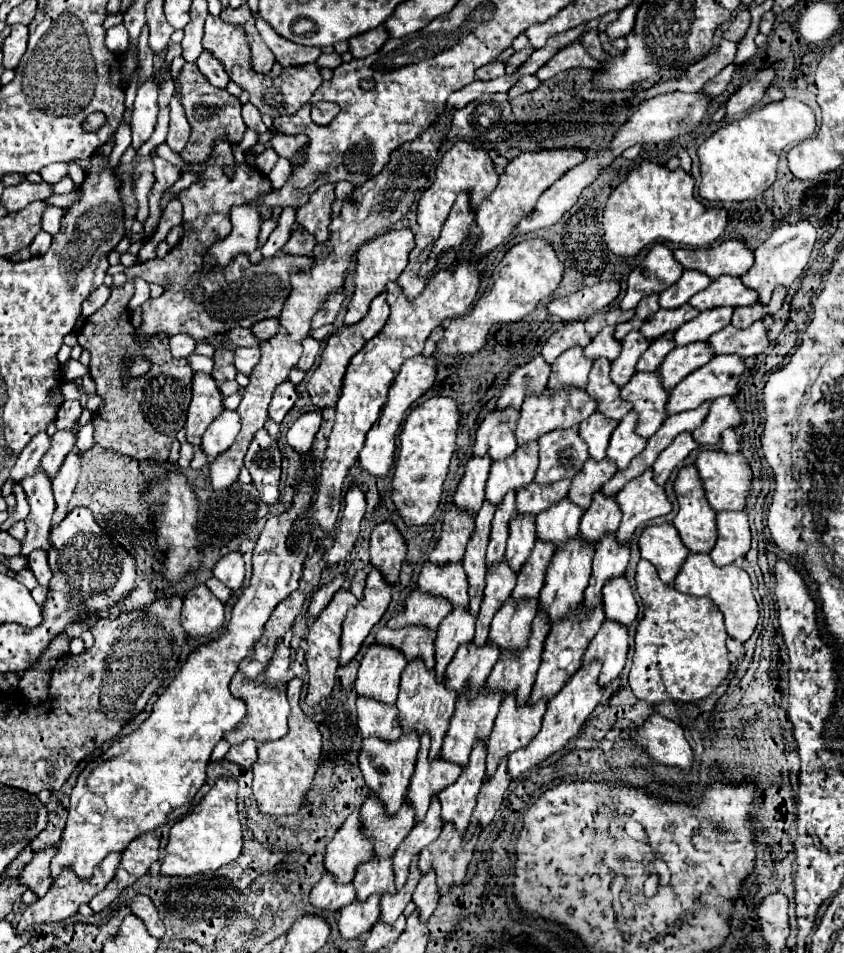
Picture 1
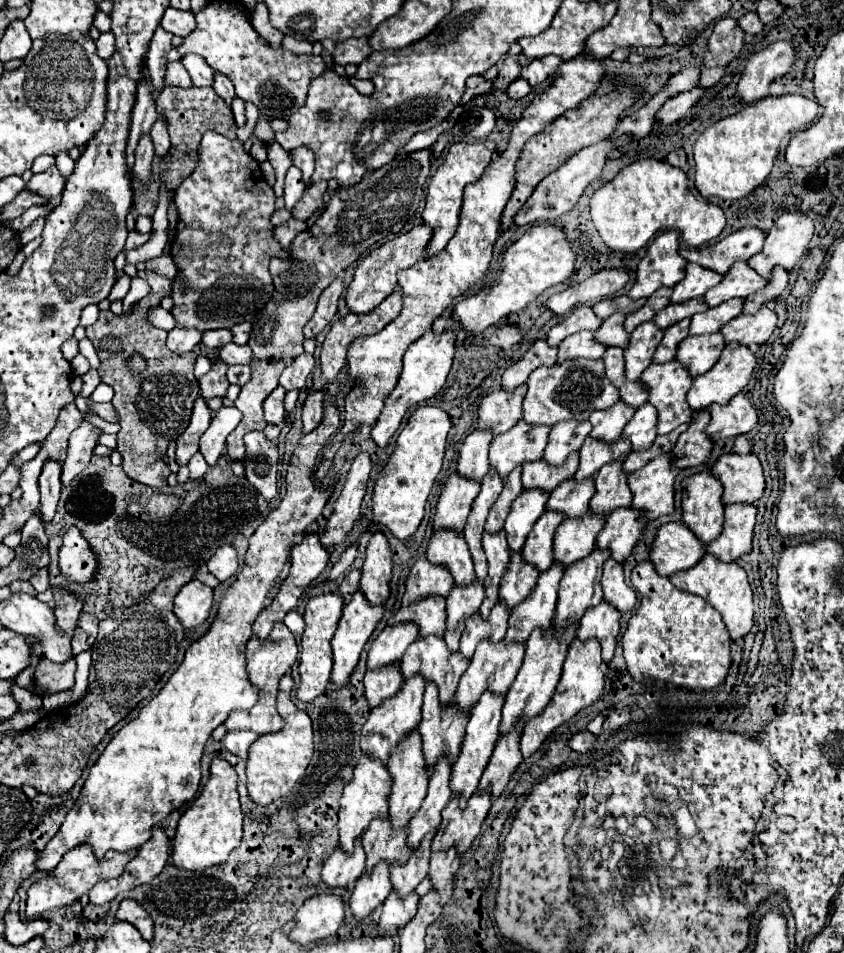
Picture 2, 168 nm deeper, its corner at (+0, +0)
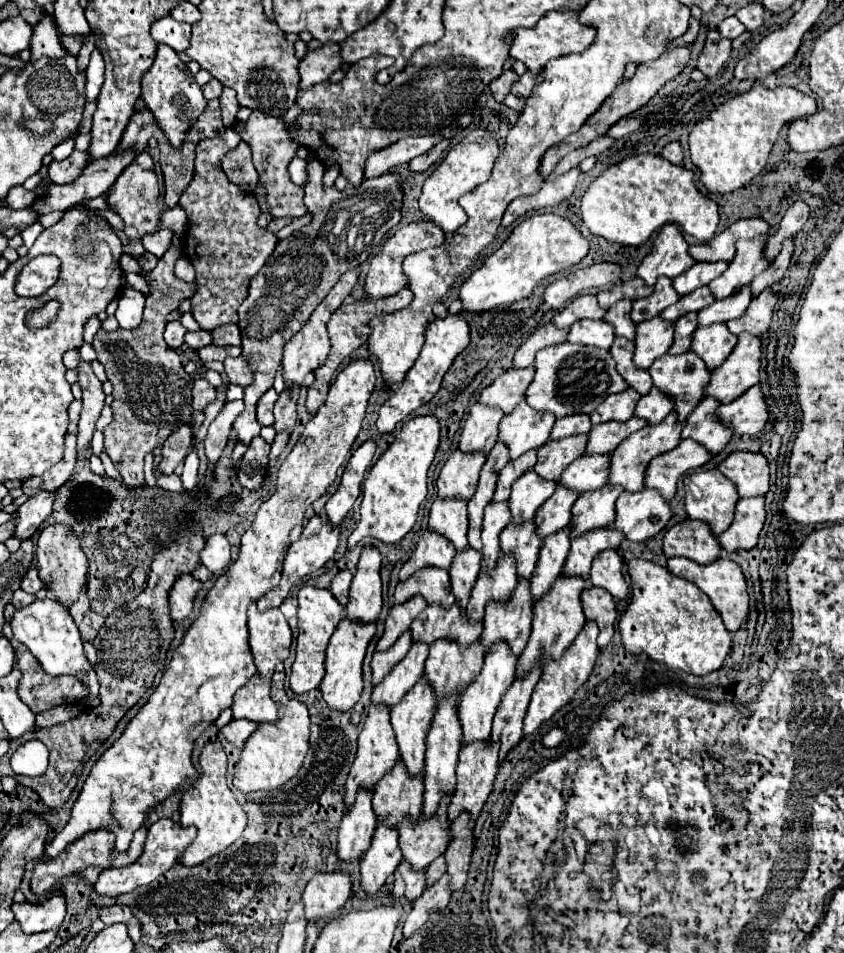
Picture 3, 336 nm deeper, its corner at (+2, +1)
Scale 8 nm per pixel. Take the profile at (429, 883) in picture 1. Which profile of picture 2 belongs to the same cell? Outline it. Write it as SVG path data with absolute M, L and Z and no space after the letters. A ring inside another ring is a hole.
M450 848L448 852L434 852L430 858L430 870L428 878L432 882L432 890L440 894L440 904L444 906L452 896L452 862L456 858L456 852Z

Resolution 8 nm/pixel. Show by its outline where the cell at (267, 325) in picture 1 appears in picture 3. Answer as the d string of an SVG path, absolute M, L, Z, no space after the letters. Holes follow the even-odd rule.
M222 325L212 331L214 345L240 345L240 329L232 325Z

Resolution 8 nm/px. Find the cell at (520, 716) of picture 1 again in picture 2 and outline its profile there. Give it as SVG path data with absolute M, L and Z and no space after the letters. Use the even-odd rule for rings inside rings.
M552 628L548 632L532 632L532 636L526 640L526 654L524 654L524 662L518 670L516 680L512 682L508 694L506 694L506 702L502 708L502 722L498 732L504 736L510 730L514 730L518 726L518 722L522 720L524 724L528 724L532 718L536 718L550 702L552 692L560 680L562 674L562 662L566 658L566 650L570 646L570 640L576 636L576 632L572 632L572 636L568 636L568 640L552 640Z

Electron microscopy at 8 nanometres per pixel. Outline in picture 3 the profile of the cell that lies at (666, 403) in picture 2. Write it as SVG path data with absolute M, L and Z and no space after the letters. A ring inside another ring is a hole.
M694 351L684 355L662 355L648 371L654 385L674 397L674 411L678 411L680 421L686 421L704 397L704 389L710 385L710 369Z

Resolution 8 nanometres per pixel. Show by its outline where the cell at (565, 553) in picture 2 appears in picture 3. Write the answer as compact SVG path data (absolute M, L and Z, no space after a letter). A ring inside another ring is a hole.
M604 485L598 491L590 491L590 493L582 493L578 497L578 501L572 507L572 539L592 531L596 527L606 527L612 525L616 519L616 499L624 489L618 485Z

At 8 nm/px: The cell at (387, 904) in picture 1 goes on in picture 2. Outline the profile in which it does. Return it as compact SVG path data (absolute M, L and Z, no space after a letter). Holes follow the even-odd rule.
M430 832L426 838L422 838L420 846L416 848L416 852L412 852L410 860L404 866L396 864L396 868L390 868L390 882L392 882L394 892L400 898L406 898L410 892L414 892L414 888L426 878L432 836L434 836L434 832Z

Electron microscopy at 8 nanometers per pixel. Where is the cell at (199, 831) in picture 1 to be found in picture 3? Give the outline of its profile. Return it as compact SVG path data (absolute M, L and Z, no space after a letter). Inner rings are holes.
M218 739L204 745L200 753L200 767L202 767L200 779L196 779L186 789L182 803L180 803L180 811L182 811L180 823L184 827L196 825L198 829L198 837L194 839L190 847L186 847L182 861L180 861L180 863L188 863L188 867L198 865L206 861L208 857L214 857L220 851L224 851L228 845L232 845L236 839L242 837L242 831L246 827L246 813L226 785L226 753Z

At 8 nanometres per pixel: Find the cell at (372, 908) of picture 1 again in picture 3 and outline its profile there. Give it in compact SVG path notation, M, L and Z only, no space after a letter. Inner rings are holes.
M378 823L376 833L372 837L372 845L364 853L360 863L362 889L366 893L376 893L394 873L400 861L402 851L398 845L398 829L388 823Z

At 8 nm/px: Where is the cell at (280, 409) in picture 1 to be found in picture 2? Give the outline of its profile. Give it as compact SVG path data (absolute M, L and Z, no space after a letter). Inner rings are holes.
M278 386L264 402L264 416L266 416L266 422L268 424L276 424L276 426L282 426L284 424L284 418L286 418L286 410L284 410L284 396L286 396L286 390L282 386Z

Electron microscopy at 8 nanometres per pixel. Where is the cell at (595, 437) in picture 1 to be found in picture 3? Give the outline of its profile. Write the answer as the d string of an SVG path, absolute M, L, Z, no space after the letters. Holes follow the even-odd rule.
M628 387L622 393L616 395L608 395L590 415L592 417L592 425L598 423L606 423L606 421L628 421L634 415L634 407L640 399L640 393L634 391L632 387Z

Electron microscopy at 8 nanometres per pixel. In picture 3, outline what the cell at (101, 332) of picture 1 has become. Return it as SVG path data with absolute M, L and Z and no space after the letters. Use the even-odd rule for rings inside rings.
M170 247L166 257L162 257L154 271L146 273L152 293L146 297L144 319L136 329L104 331L100 329L94 337L92 347L98 353L98 361L104 365L108 381L114 385L112 391L112 411L114 421L104 429L104 451L114 461L122 479L132 487L144 485L144 457L152 449L160 447L168 435L190 417L190 391L192 377L184 371L180 355L170 349L164 339L166 315L184 299L192 299L196 293L196 283L184 283L174 277L174 261L178 259L178 249Z

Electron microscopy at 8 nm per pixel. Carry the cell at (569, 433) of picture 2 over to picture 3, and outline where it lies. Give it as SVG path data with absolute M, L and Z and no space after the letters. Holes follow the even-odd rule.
M580 413L580 415L568 415L568 417L562 417L562 419L556 419L550 437L562 439L562 437L570 437L570 435L588 433L590 429L592 429L592 423L590 423L588 415L584 415L584 413Z

